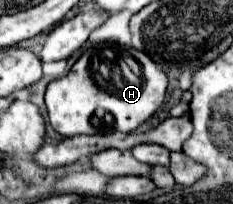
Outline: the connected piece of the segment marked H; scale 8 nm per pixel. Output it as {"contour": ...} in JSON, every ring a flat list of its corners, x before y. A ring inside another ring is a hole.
{"contour":[[103,42,91,46,67,76,47,86,45,104,51,126,67,138,77,134,109,134,115,130,133,132,155,114,165,100,165,92,167,76,147,54,141,54,133,46],[105,114,111,114,113,120,105,122]]}

